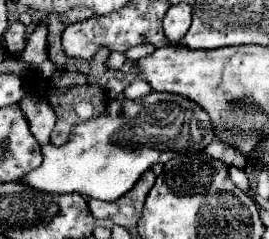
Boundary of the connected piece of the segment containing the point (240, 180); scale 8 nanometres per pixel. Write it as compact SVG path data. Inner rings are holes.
M230 167L230 169L228 169L228 175L230 175L230 179L234 181L234 185L236 185L238 189L242 189L244 193L248 193L248 195L250 195L250 185L248 185L248 177L246 177L246 173L244 173L242 169Z

